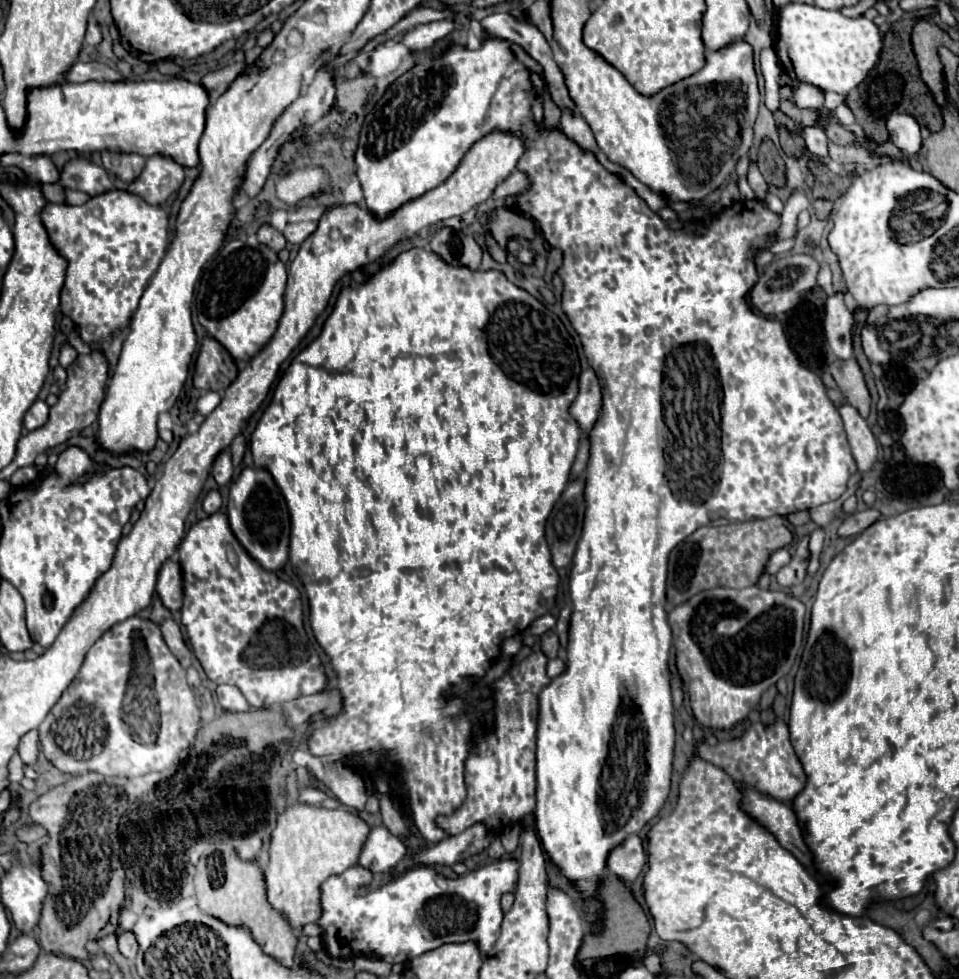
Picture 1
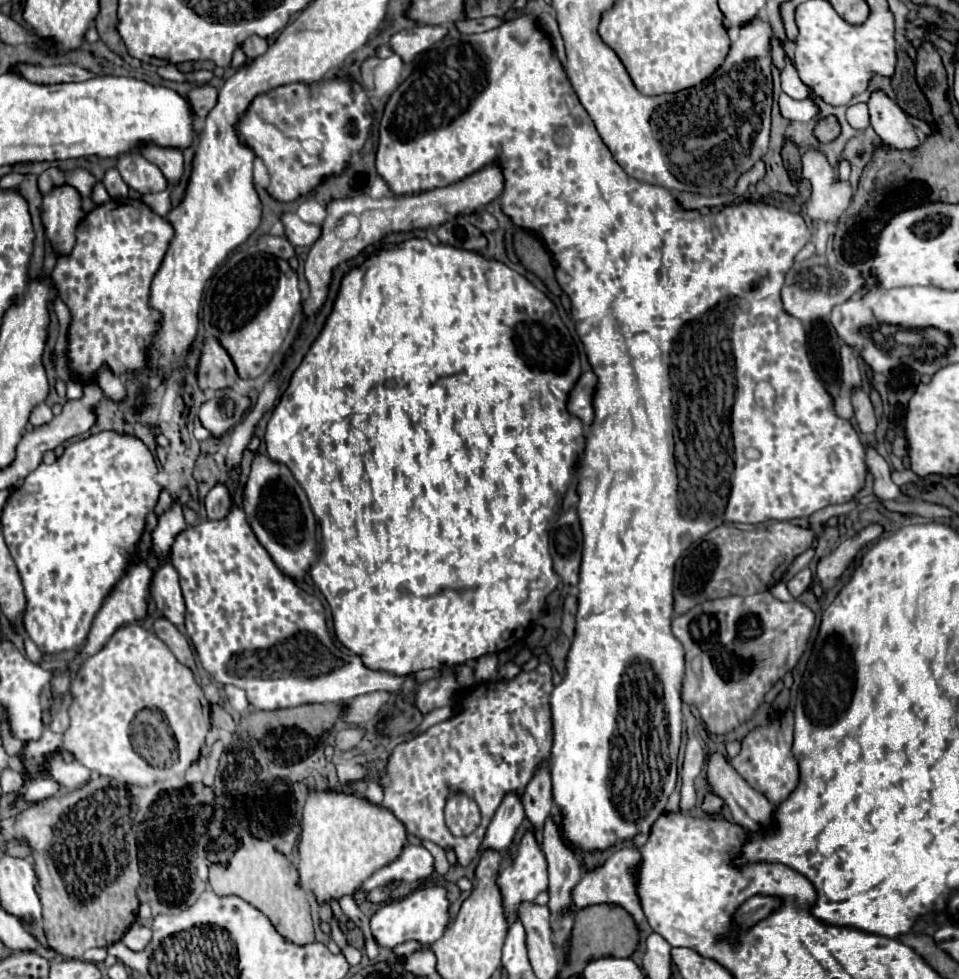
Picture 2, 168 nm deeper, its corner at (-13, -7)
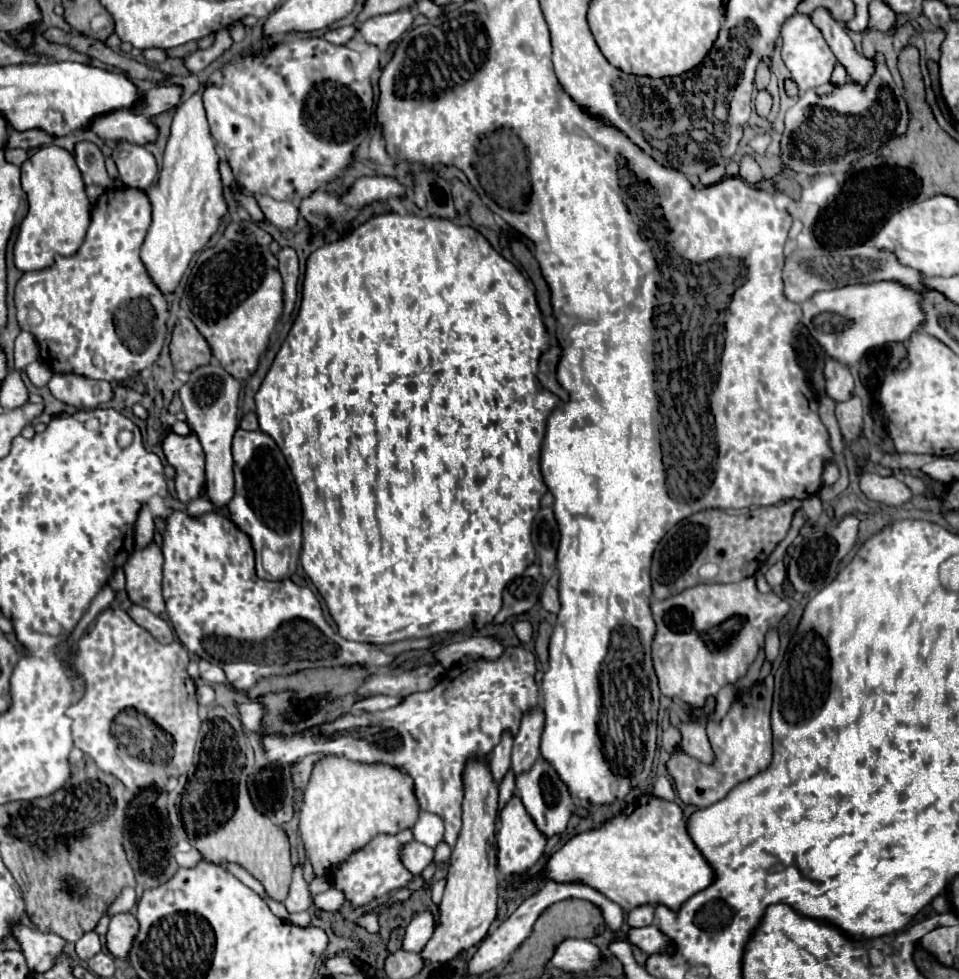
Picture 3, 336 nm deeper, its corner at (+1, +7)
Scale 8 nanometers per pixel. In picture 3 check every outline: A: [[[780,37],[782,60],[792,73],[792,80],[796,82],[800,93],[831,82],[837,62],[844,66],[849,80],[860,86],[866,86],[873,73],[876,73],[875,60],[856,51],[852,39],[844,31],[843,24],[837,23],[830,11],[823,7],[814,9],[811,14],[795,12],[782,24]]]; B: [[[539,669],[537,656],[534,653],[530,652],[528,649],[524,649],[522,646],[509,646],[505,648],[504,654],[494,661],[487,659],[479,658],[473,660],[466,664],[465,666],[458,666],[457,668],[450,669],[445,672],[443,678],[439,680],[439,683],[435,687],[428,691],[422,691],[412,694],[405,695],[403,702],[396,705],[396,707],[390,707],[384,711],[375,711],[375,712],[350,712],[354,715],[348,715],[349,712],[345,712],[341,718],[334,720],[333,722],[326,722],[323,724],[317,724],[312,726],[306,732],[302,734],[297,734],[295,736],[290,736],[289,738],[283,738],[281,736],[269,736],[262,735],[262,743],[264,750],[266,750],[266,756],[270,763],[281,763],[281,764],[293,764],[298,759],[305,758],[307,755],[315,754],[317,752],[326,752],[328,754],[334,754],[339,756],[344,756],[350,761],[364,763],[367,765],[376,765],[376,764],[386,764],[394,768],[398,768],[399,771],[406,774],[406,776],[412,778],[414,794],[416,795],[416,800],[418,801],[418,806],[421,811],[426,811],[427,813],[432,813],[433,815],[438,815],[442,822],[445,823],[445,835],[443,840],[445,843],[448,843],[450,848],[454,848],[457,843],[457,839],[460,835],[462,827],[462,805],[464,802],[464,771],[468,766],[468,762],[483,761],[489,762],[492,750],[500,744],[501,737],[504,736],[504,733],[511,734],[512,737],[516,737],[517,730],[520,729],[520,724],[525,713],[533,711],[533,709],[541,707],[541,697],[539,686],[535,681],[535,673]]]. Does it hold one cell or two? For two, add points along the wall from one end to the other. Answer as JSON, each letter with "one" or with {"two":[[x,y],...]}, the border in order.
{"A":{"two":[[811,14],[812,23],[820,31],[837,61]]},"B":"one"}

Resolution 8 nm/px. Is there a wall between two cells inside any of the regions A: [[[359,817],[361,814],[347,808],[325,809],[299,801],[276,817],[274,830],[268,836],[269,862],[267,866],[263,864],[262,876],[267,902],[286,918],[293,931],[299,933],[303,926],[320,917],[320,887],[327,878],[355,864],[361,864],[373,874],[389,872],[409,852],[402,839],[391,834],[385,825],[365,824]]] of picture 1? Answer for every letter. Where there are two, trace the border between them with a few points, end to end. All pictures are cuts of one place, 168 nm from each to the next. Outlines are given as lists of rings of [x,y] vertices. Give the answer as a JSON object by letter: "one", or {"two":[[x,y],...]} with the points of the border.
{"A":{"two":[[371,825],[360,849],[357,858],[358,863]]}}

